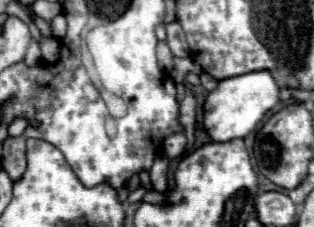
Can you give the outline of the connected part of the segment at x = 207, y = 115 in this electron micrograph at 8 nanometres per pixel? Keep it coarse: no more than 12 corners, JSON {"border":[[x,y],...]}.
{"border":[[268,70],[218,82],[204,102],[214,142],[250,134],[278,104]]}

